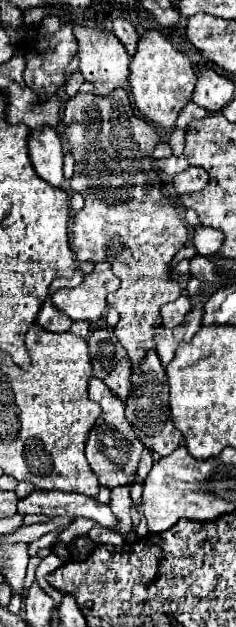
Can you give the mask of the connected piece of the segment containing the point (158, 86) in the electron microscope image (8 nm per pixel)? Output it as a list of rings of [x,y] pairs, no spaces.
[[[147,30],[139,38],[137,52],[129,64],[129,84],[131,84],[133,100],[139,108],[139,112],[147,120],[151,120],[167,130],[173,130],[177,112],[191,100],[195,82],[197,82],[197,76],[191,68],[189,58],[183,52],[175,50],[171,46],[171,42],[159,30]]]

